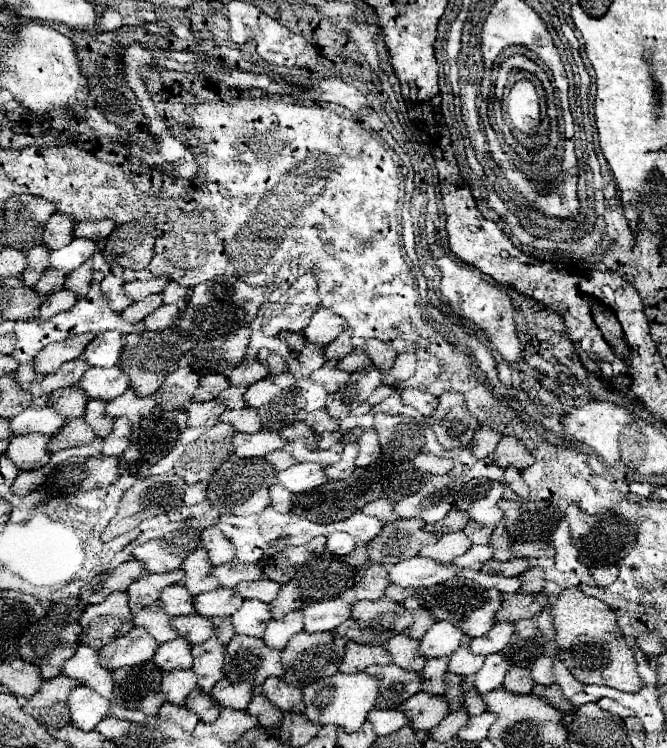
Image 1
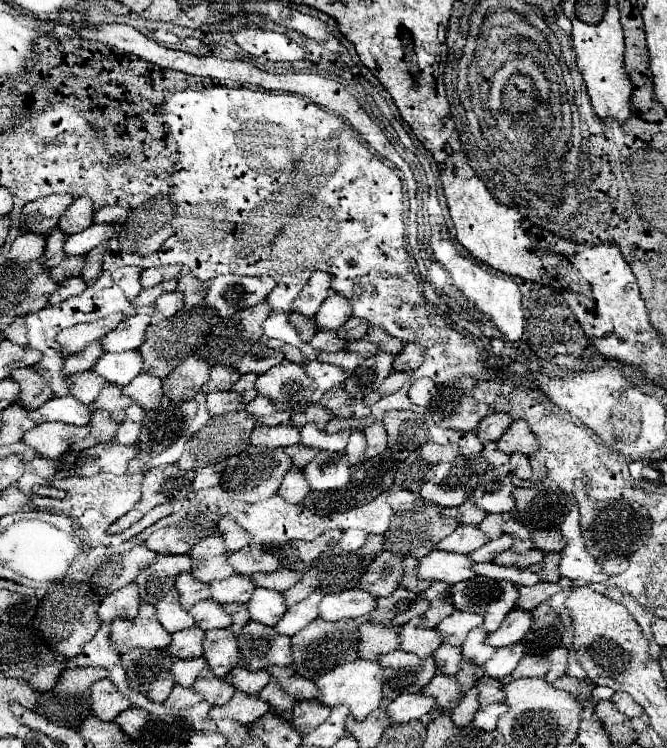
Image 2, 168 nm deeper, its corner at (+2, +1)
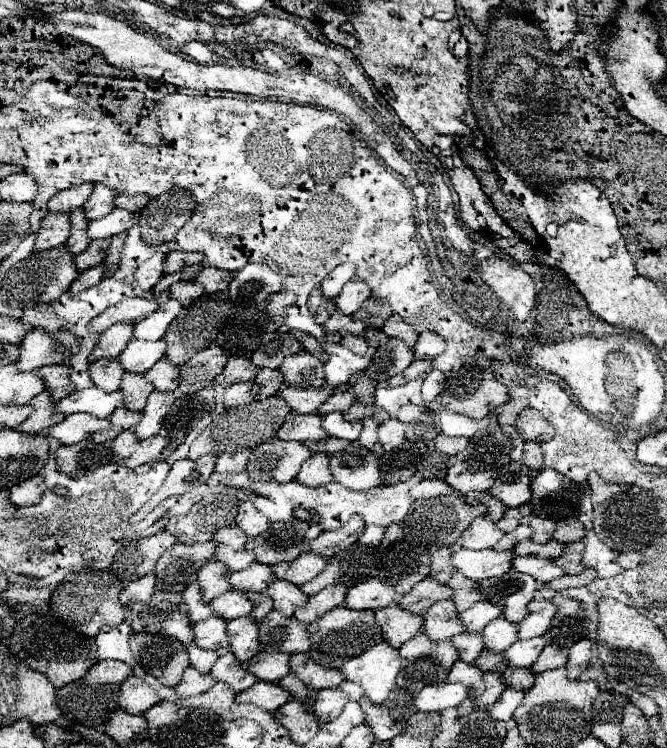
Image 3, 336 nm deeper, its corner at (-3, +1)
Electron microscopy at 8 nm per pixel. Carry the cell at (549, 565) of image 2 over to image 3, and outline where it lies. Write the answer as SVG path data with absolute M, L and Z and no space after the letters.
M569 543L565 545L565 551L559 559L555 559L555 563L567 573L567 575L579 575L583 571L583 565L579 565L579 555L583 551L583 543Z

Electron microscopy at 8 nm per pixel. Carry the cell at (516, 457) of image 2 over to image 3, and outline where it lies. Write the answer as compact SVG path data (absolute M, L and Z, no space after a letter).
M533 441L525 443L525 461L527 461L529 469L533 469L533 471L541 469L543 455L541 455L541 445L539 443L533 443Z

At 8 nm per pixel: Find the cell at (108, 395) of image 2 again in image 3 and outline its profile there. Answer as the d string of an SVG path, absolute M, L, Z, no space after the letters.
M125 373L119 391L123 393L123 405L125 405L129 411L141 411L141 409L143 409L143 403L147 401L147 395L149 395L153 389L151 389L151 383L147 383L147 381L143 379L143 375Z

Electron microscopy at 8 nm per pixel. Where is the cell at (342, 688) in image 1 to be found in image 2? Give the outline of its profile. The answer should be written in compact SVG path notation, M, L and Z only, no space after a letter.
M356 659L344 665L334 667L326 675L318 679L318 689L320 689L320 701L326 703L328 707L336 705L348 705L350 713L356 719L366 719L374 709L380 707L382 701L382 679L384 671L378 661L368 661L368 659Z

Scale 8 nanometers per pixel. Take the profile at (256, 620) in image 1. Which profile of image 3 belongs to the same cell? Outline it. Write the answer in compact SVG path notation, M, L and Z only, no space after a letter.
M273 581L267 587L267 595L273 601L273 609L281 611L285 617L291 617L297 607L307 603L307 595L303 595L297 585L291 585L287 581Z

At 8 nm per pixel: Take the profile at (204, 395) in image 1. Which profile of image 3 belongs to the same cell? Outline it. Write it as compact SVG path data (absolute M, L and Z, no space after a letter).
M228 356L227 365L223 369L223 373L217 377L217 381L227 387L227 385L235 385L241 381L251 381L257 375L257 367L251 363L249 356Z

